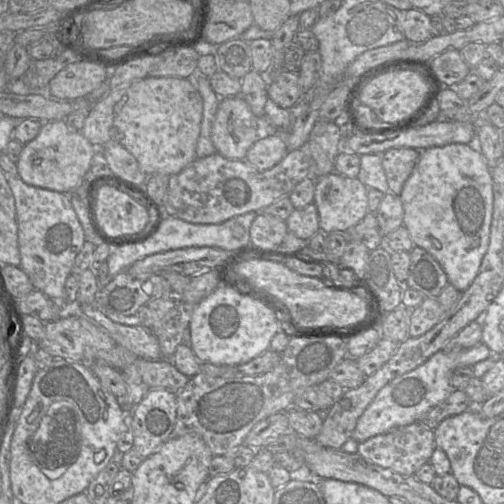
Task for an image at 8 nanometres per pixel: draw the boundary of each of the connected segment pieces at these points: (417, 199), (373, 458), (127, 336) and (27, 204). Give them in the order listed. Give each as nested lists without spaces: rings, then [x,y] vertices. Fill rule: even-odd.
[[[460,143],[420,151],[419,160],[403,186],[400,199],[404,210],[403,225],[409,231],[414,246],[431,254],[446,273],[448,283],[460,293],[464,292],[476,278],[490,242],[493,179],[492,170],[482,153]]]
[[[419,422],[389,430],[358,444],[358,453],[376,465],[397,472],[403,476],[412,476],[420,467],[430,462],[436,448],[434,432]]]
[[[80,304],[81,311],[94,324],[102,328],[119,345],[145,360],[163,358],[158,339],[142,325],[127,326],[110,320],[91,304]]]
[[[4,175],[15,199],[20,267],[34,289],[52,300],[66,300],[65,282],[85,243],[84,230],[73,209],[70,195],[28,185],[19,176]]]

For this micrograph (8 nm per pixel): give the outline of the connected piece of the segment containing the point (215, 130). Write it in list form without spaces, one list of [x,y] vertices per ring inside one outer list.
[[[239,95],[221,98],[211,128],[217,153],[231,160],[244,160],[257,141],[258,118]]]

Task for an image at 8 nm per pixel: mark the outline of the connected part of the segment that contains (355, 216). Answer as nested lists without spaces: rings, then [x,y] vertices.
[[[335,171],[316,181],[314,204],[319,215],[320,231],[325,234],[344,233],[357,225],[369,212],[368,187],[358,178],[349,178]]]

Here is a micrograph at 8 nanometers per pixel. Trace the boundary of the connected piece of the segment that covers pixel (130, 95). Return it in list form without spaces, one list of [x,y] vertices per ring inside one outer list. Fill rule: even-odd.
[[[150,77],[133,81],[127,86],[110,89],[86,113],[83,136],[96,148],[108,142],[117,142],[138,161],[140,169],[149,175],[181,172],[197,159],[196,146],[201,131],[203,100],[193,79],[177,77]]]

